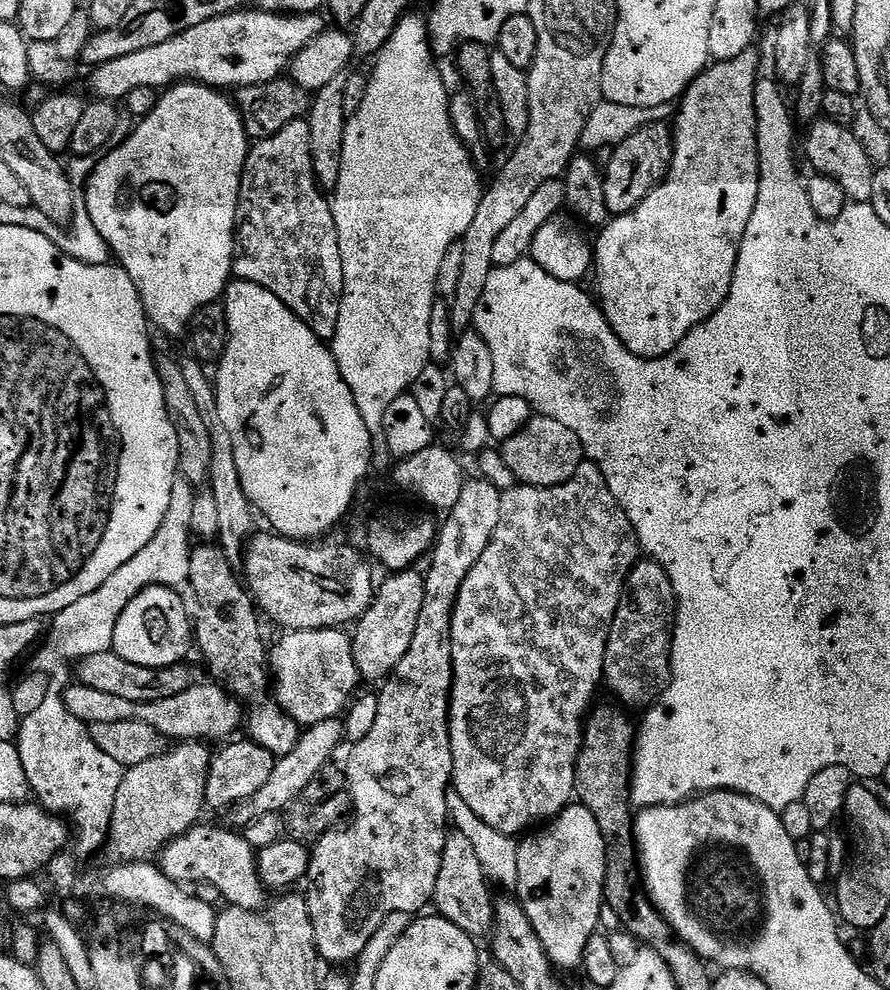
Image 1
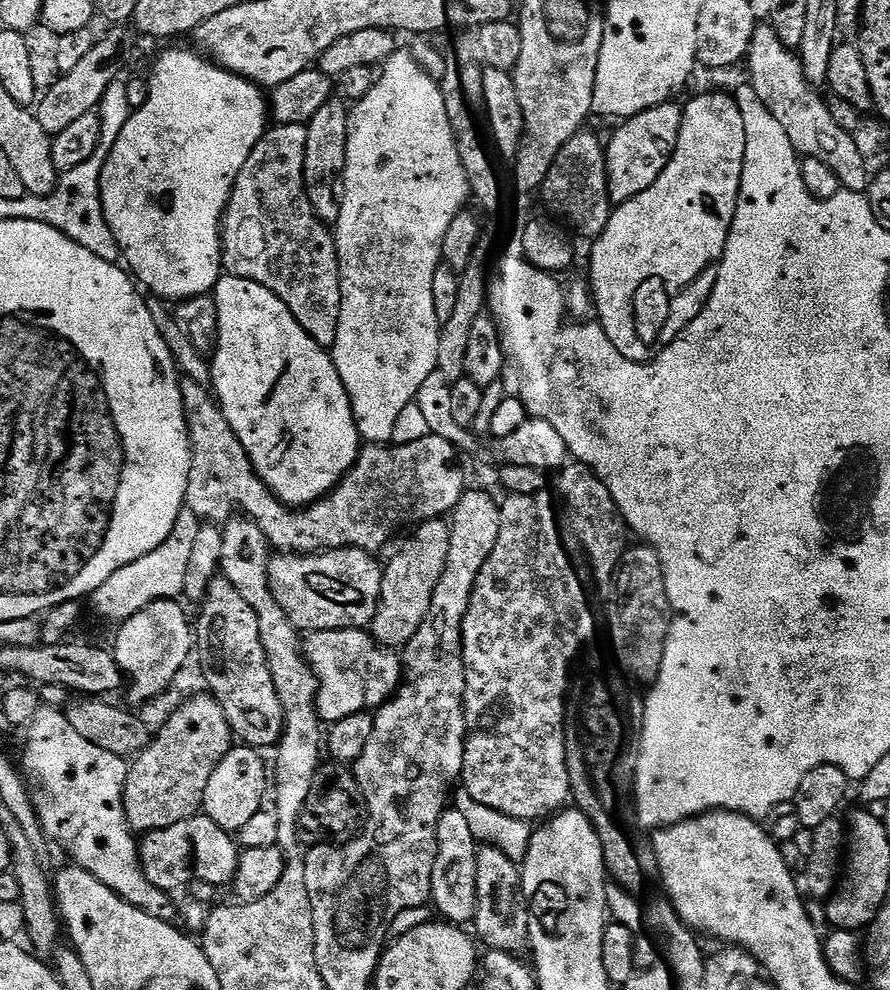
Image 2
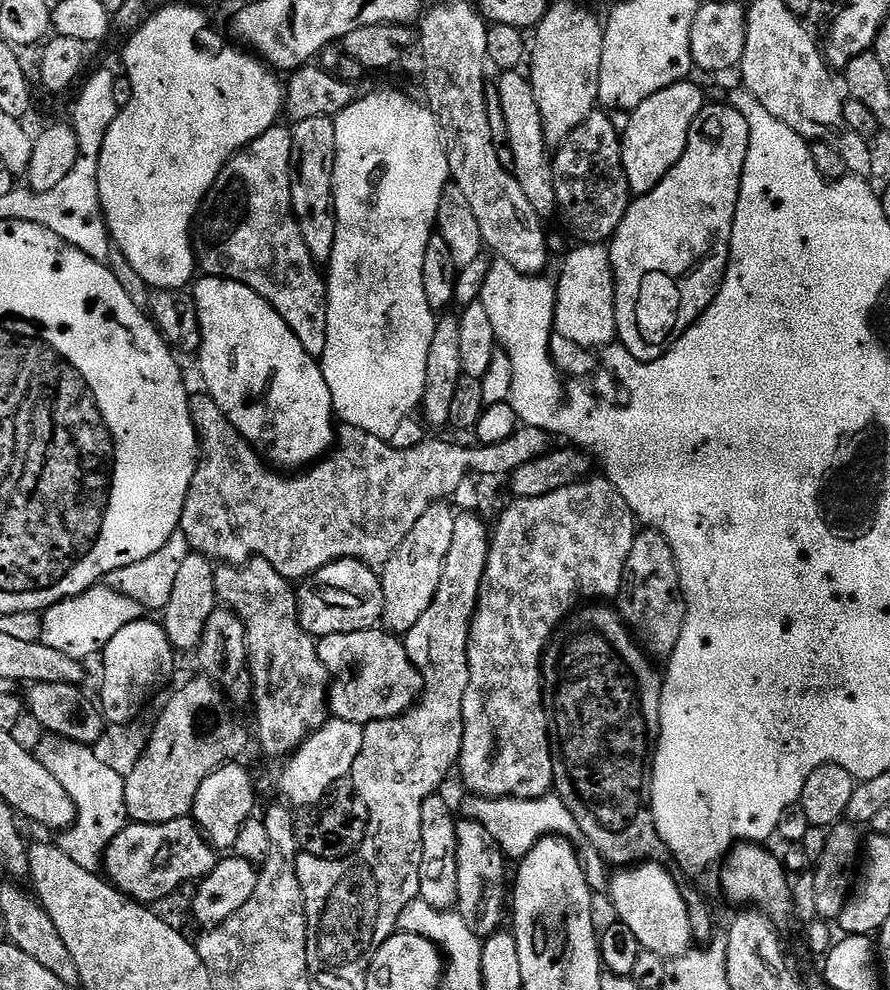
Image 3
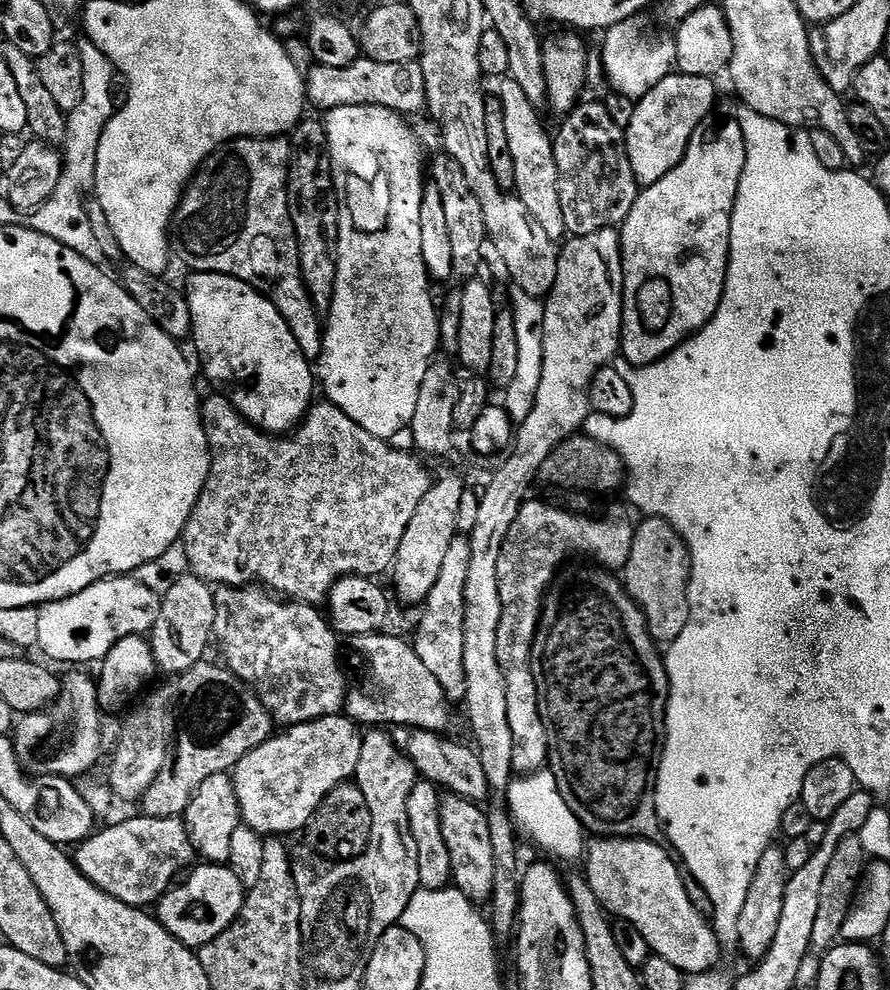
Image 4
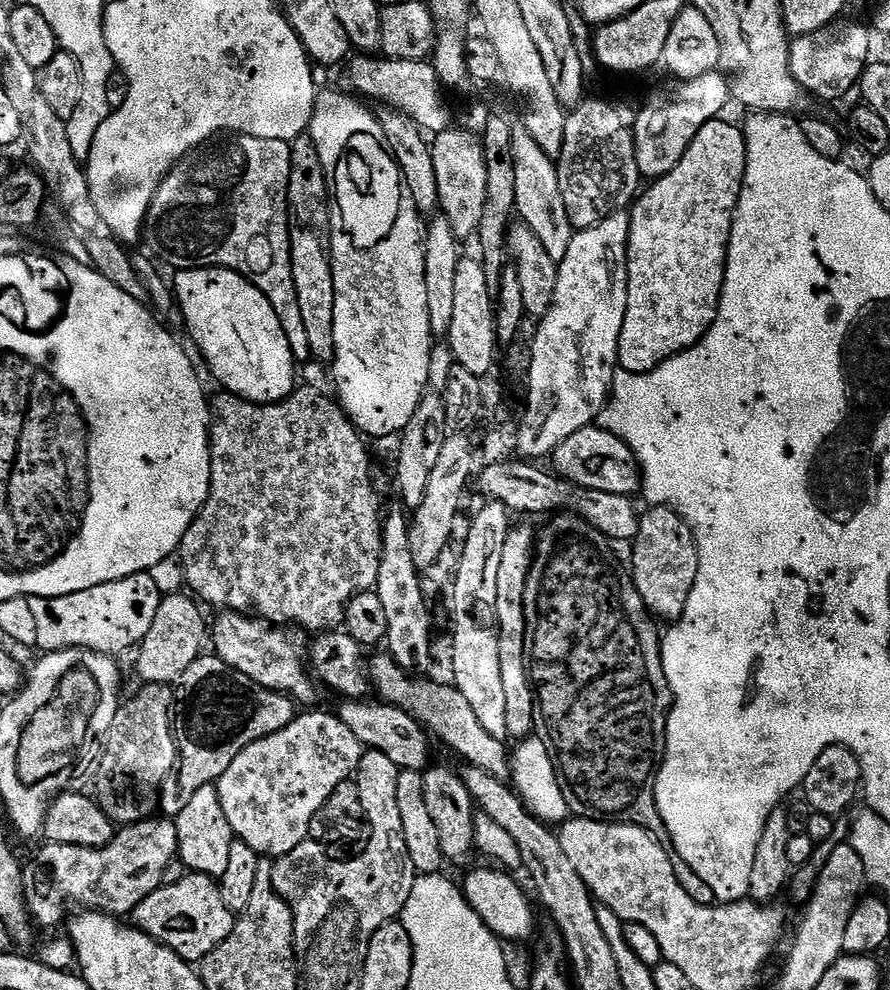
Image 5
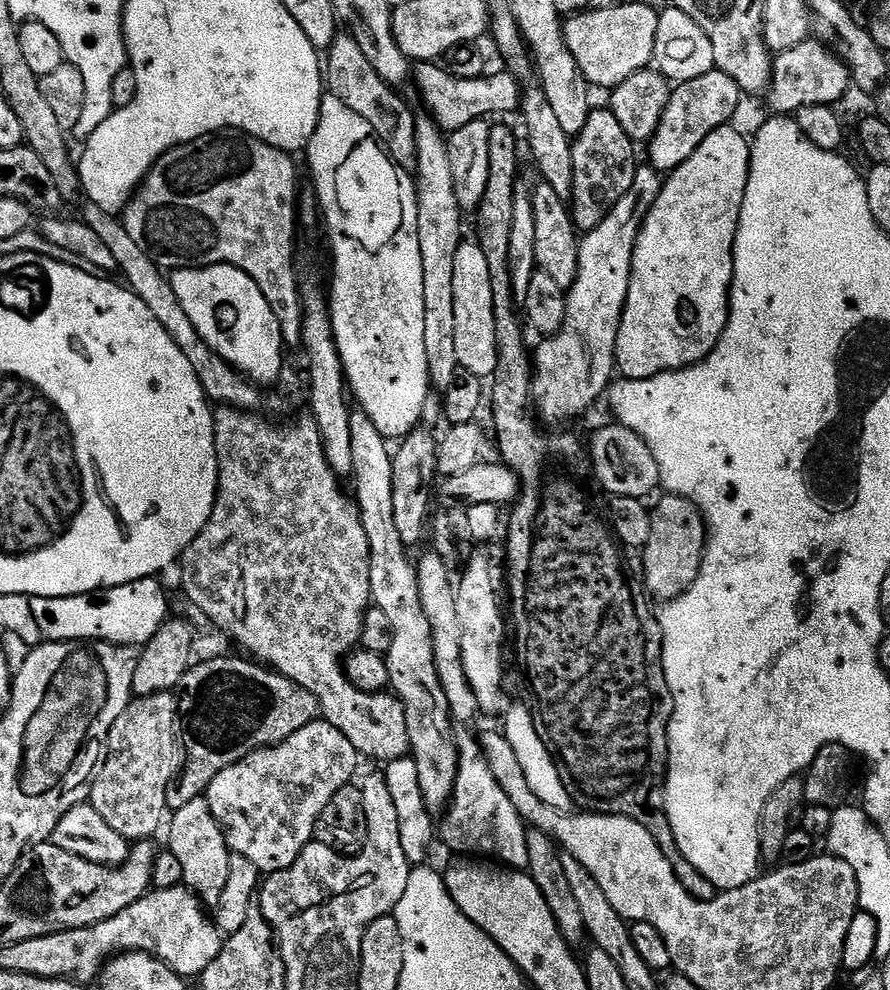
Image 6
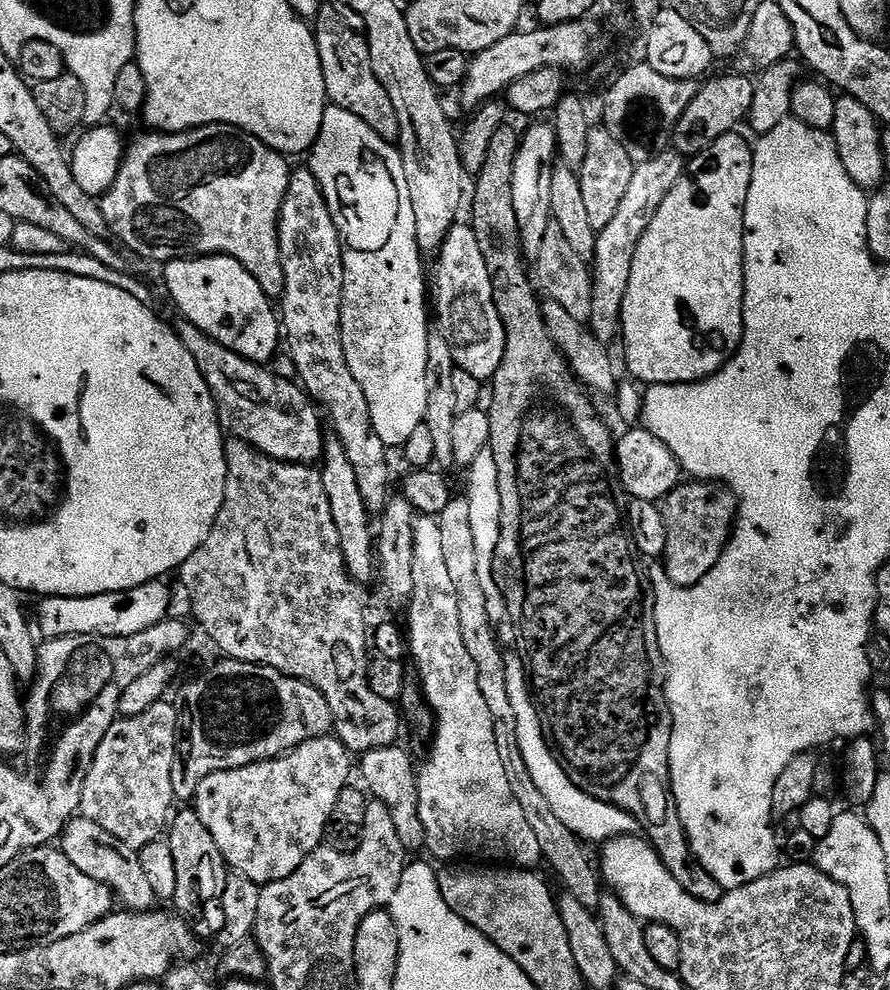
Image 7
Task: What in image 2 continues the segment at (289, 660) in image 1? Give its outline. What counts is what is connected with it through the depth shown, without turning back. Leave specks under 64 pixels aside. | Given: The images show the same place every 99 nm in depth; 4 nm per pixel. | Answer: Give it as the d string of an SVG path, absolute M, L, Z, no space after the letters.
M339 628L338 630L326 630L325 632L314 632L311 633L303 641L302 653L307 661L309 667L312 668L312 673L316 675L316 709L320 711L321 721L325 725L331 726L337 724L342 718L350 718L354 714L359 712L368 712L369 710L375 710L381 708L388 700L391 700L396 695L397 688L400 687L402 679L402 660L395 651L392 650L381 650L376 641L372 639L371 635L363 628Z

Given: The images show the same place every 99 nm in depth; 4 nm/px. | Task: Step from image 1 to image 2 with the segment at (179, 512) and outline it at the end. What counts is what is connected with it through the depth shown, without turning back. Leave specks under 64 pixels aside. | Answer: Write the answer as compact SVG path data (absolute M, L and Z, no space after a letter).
M185 506L178 514L178 522L174 522L170 538L166 538L158 550L130 562L130 566L122 566L122 570L114 570L114 574L110 574L110 578L98 586L98 590L90 597L93 610L104 620L123 622L154 602L183 597L190 553L201 526L199 518Z

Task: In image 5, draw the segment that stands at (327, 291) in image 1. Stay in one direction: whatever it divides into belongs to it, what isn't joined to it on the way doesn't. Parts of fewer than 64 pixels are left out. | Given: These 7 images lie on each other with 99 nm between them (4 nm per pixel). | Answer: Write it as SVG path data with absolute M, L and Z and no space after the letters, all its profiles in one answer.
M224 134L209 140L193 152L186 153L165 176L148 211L146 240L156 247L157 254L172 270L229 268L245 276L255 288L266 294L270 306L274 306L282 322L282 330L286 330L286 342L290 342L296 363L304 366L312 360L312 351L298 307L298 290L294 290L290 258L292 227L288 225L288 187L291 161L292 145L287 140L263 140L239 134Z

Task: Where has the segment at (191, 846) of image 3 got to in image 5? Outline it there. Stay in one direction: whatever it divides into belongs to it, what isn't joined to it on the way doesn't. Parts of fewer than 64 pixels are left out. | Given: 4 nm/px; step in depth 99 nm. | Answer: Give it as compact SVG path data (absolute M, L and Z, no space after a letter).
M149 818L121 827L102 848L45 843L45 848L24 868L24 897L28 912L41 929L63 925L64 907L73 900L84 910L127 917L154 890L162 886L163 875L177 859L178 830L168 818Z

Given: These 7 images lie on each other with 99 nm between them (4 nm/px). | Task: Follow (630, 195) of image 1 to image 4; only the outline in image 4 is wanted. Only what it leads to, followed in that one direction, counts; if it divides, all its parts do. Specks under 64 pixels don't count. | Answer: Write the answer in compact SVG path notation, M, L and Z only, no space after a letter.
M673 74L662 78L662 82L658 82L658 86L650 90L650 94L635 101L633 108L636 109L633 110L628 124L626 122L624 138L630 164L633 166L634 178L640 186L647 186L666 178L666 174L670 174L670 170L674 170L674 166L682 162L694 130L698 130L698 126L713 115L712 107L716 104L716 83L717 81L710 76Z

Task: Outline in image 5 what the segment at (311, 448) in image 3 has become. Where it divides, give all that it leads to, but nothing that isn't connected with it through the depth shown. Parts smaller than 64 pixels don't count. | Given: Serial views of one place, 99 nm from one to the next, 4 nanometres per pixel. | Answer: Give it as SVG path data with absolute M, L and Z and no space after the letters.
M185 268L177 271L175 276L174 296L178 301L178 312L184 315L184 324L197 350L204 355L213 378L221 384L219 387L223 391L255 404L280 404L296 391L296 359L290 350L290 342L286 342L286 330L282 330L282 322L262 290L229 268Z

